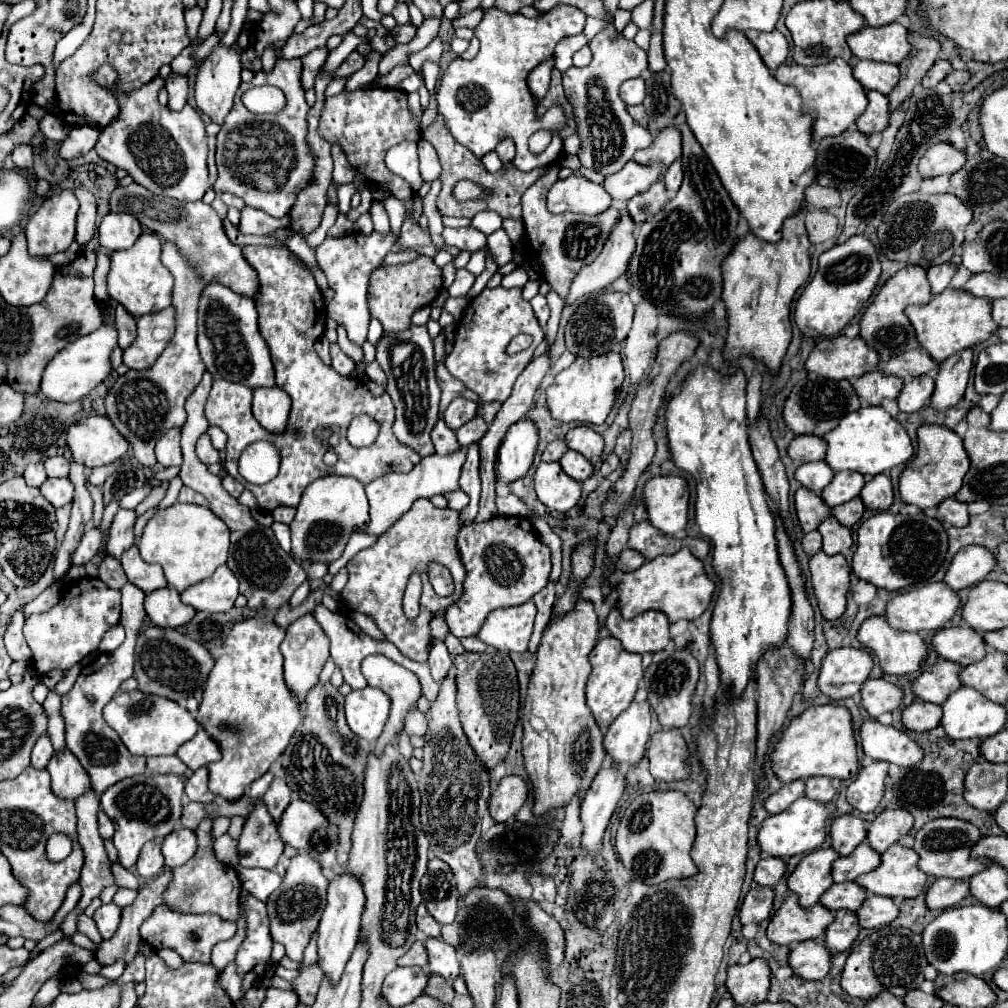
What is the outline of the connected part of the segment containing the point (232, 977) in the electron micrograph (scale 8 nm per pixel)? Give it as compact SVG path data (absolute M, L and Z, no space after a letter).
M227 966L227 968L221 972L219 984L221 984L221 988L229 994L229 998L231 998L233 1002L237 1002L239 998L243 998L241 978L235 974L235 968L233 968L233 966Z

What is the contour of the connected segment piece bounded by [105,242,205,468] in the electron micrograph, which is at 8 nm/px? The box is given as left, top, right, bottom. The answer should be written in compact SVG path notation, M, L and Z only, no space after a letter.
M175 244L163 246L163 264L171 270L175 278L173 288L173 306L177 310L177 330L165 352L159 356L159 360L147 368L147 370L129 370L125 376L119 376L113 388L109 390L105 398L107 418L113 422L113 426L119 430L119 434L125 436L125 440L133 448L133 456L147 468L153 468L157 464L155 458L155 444L163 436L163 432L171 428L181 428L185 424L185 402L187 396L195 390L199 384L205 364L197 350L197 302L203 290L203 280L199 274L185 262L181 252L175 248Z

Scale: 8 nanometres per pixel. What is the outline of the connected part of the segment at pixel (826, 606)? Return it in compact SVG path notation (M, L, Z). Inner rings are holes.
M817 552L811 558L809 568L823 618L837 620L847 608L847 592L851 584L849 562L841 554L827 556L825 552Z

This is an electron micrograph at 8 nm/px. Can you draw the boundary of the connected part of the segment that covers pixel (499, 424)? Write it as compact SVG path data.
M549 350L529 362L529 366L527 366L527 368L521 372L521 376L517 378L511 396L503 402L501 410L497 412L495 420L491 422L487 434L479 440L479 454L481 454L481 502L479 502L479 514L477 514L475 522L483 522L483 520L489 520L489 518L495 518L495 516L497 516L497 506L495 506L495 462L497 462L499 444L503 442L503 436L507 434L507 430L509 430L515 422L519 422L521 418L525 418L525 414L531 410L531 404L533 404L533 400L535 400L535 392L539 390L539 384L541 384L541 380L545 378L549 366L551 366Z

